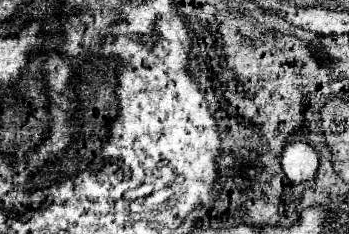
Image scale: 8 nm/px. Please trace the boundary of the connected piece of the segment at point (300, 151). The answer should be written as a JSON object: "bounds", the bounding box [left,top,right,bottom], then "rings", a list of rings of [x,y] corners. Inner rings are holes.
{"bounds":[282,142,318,180],"rings":[[[304,142],[286,144],[286,148],[282,152],[282,168],[288,178],[312,180],[318,170],[316,150]]]}

